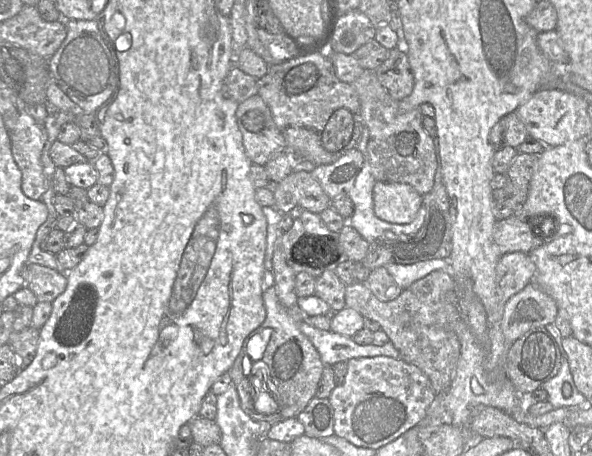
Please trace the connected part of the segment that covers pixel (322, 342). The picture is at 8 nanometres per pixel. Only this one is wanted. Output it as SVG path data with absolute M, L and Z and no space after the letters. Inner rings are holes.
M305 317L304 320L298 320L297 326L313 344L324 366L361 357L387 356L401 359L399 351L389 341L382 346L358 345L349 337L313 327L305 321Z

